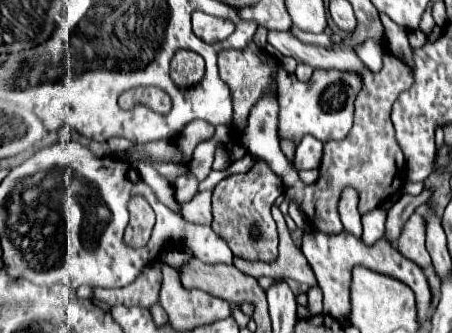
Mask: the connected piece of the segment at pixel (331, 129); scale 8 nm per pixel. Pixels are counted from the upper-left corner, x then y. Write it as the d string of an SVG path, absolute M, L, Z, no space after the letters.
M280 65L277 72L278 84L278 138L292 140L298 144L306 134L316 136L322 142L342 140L354 118L354 102L360 92L360 74L340 70L314 70L310 82L300 82L295 74L288 74Z

